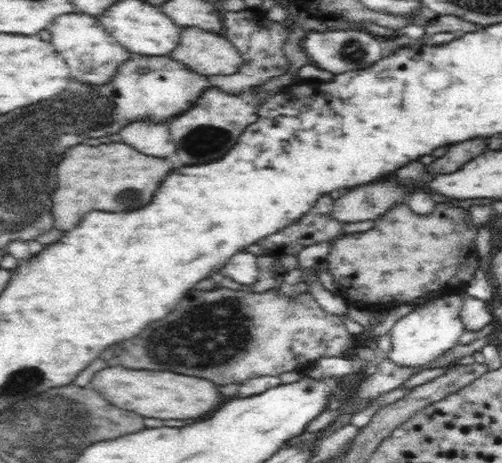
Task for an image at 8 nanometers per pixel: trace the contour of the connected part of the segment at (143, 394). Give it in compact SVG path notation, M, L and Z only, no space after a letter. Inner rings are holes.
M122 363L96 371L92 375L90 385L106 401L118 405L120 409L130 409L130 411L136 411L144 417L156 417L156 419L200 417L200 415L212 411L212 405L216 405L216 401L218 401L214 385L204 379L188 377L188 375L180 375L180 373L170 373L170 371L128 369L128 367L123 367ZM156 411L160 411L160 413L156 413Z

